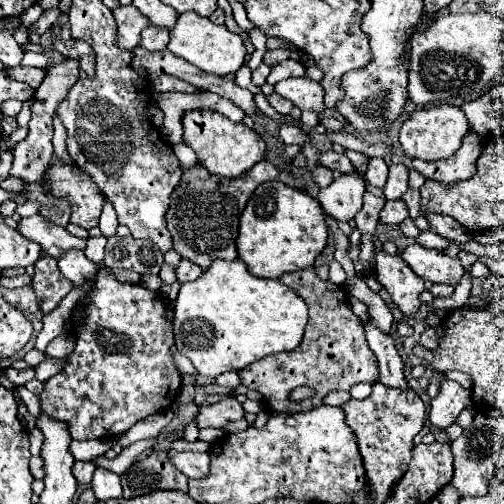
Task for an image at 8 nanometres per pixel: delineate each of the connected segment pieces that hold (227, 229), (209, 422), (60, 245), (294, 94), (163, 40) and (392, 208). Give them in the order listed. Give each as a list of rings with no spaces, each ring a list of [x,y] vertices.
[[[261,160],[251,170],[247,170],[243,176],[237,178],[221,178],[211,176],[199,162],[195,166],[183,166],[183,176],[179,188],[175,188],[175,194],[171,194],[171,204],[167,210],[167,230],[171,232],[173,250],[189,260],[201,266],[203,270],[211,266],[213,260],[235,260],[237,258],[237,228],[241,212],[253,194],[253,190],[263,184],[279,178],[279,168],[271,164],[269,160]]]
[[[225,398],[213,406],[201,408],[199,416],[197,416],[197,424],[199,428],[225,428],[229,422],[235,422],[239,418],[243,418],[245,412],[241,408],[241,404],[235,398]]]
[[[35,214],[29,218],[21,218],[17,224],[17,230],[27,238],[37,242],[45,254],[59,258],[63,252],[71,250],[71,248],[79,248],[83,250],[87,240],[75,238],[73,234],[69,234],[65,228],[43,220],[43,216]]]
[[[287,78],[275,84],[275,92],[291,100],[301,110],[309,110],[315,114],[321,114],[325,110],[325,104],[323,104],[325,92],[319,82],[313,82],[309,78]]]
[[[147,26],[141,32],[141,46],[147,48],[149,52],[159,52],[165,50],[169,42],[169,30],[167,28],[155,28],[155,26]]]
[[[387,200],[383,212],[381,212],[381,222],[383,224],[391,224],[397,226],[399,222],[403,222],[407,218],[407,204],[403,200]]]

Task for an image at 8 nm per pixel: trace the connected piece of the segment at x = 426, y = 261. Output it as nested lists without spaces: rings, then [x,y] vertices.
[[[409,244],[399,256],[423,280],[455,286],[465,274],[461,262],[457,258],[449,258],[441,250],[423,248],[419,244]]]

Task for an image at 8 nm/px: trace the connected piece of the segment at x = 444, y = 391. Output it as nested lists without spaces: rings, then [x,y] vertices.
[[[445,378],[445,380],[441,380],[437,398],[431,400],[429,420],[437,428],[447,428],[455,422],[459,412],[465,406],[469,406],[469,402],[471,402],[471,392],[465,390],[459,382],[453,382],[453,380]]]

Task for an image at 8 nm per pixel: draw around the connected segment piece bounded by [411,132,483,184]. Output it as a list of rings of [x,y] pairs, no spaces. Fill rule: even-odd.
[[[467,132],[467,136],[463,138],[463,144],[459,148],[459,152],[455,152],[455,156],[449,156],[447,160],[413,160],[413,168],[419,170],[425,178],[429,180],[437,180],[437,182],[459,182],[459,180],[467,180],[475,174],[477,170],[477,158],[483,150],[483,140],[479,140],[479,136],[475,136],[473,132]]]

